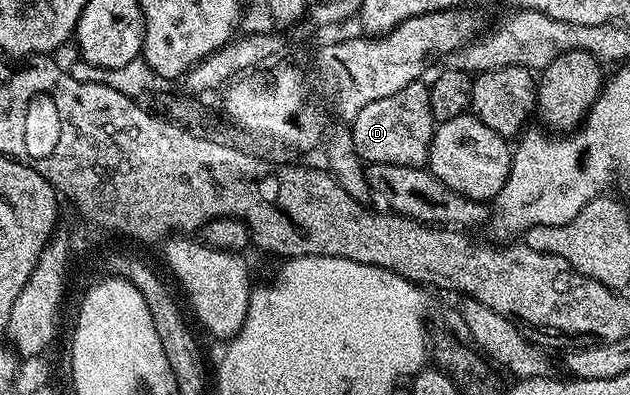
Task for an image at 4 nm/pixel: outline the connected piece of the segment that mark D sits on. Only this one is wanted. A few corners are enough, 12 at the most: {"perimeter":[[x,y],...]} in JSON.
{"perimeter":[[418,81],[352,119],[366,164],[425,167],[435,120]]}

